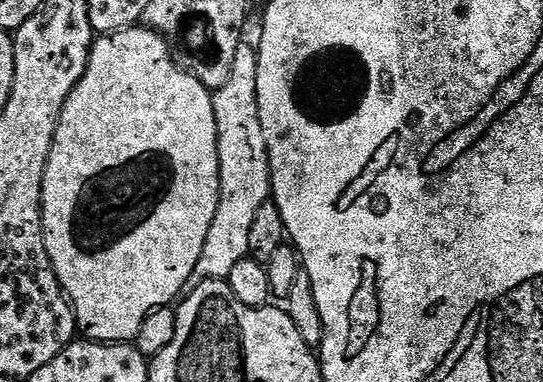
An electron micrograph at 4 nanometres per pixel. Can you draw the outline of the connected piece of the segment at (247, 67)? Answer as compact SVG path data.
M243 43L233 60L228 81L212 93L220 159L220 203L212 218L212 227L208 227L208 239L204 239L204 251L200 251L196 271L192 271L186 284L187 290L205 281L226 280L240 259L251 256L250 240L254 237L254 224L272 197L268 143L264 139L264 127L260 127L257 74L258 50L253 44Z

